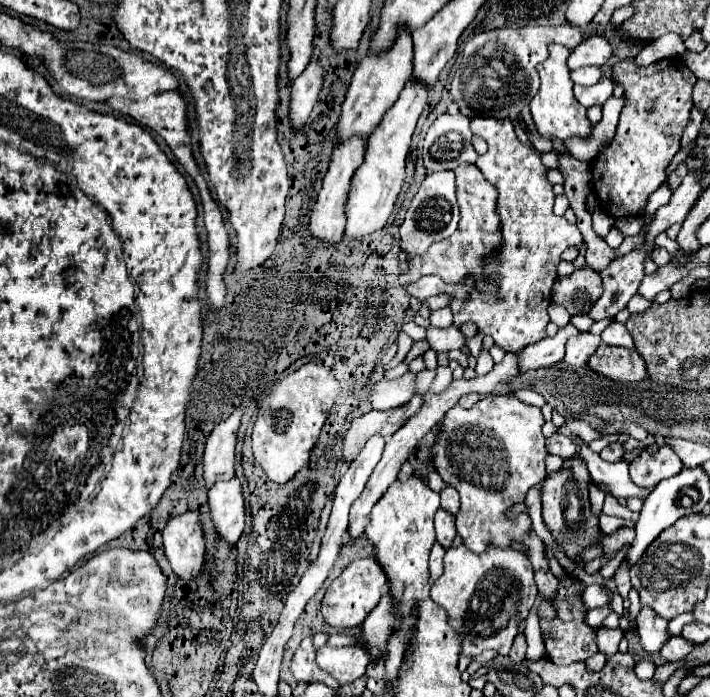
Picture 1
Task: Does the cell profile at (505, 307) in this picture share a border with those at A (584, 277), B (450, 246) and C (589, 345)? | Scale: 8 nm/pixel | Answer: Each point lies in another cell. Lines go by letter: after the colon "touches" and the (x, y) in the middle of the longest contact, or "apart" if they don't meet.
A: touches (552, 287)
B: touches (495, 211)
C: apart

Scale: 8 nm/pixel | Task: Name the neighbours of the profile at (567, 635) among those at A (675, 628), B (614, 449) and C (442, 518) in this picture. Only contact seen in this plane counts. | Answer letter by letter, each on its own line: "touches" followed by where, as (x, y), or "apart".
A: apart
B: apart
C: apart

